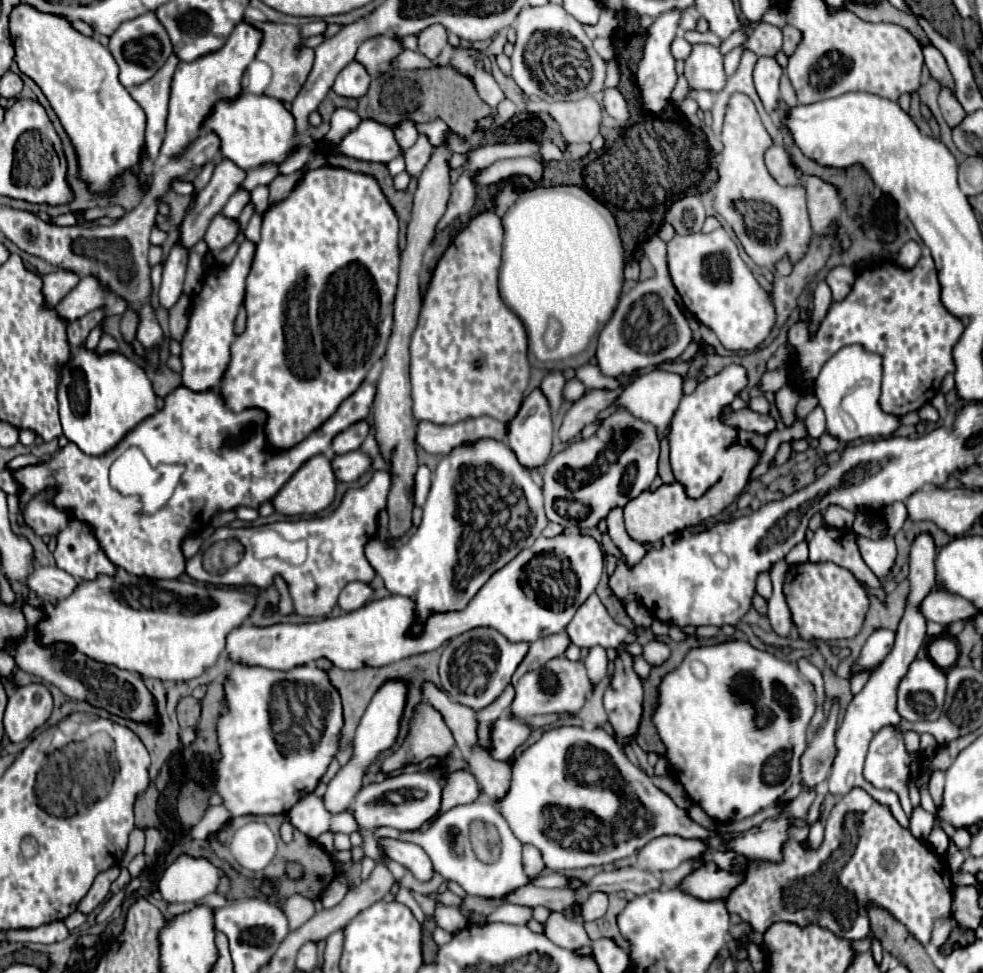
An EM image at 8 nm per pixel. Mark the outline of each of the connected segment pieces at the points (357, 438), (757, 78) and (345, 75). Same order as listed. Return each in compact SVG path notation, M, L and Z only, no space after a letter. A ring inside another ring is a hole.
M356 422L352 424L348 430L340 432L334 440L332 440L332 450L334 454L346 454L346 452L352 452L352 450L358 450L364 442L364 438L368 436L370 432L370 426L368 422Z
M758 58L754 68L754 86L758 90L758 96L766 108L768 114L772 114L778 106L778 80L782 76L782 68L774 58Z
M350 62L334 80L332 90L338 96L346 96L346 98L360 98L366 94L370 84L370 76L366 76L366 68L362 68L362 64L354 64Z

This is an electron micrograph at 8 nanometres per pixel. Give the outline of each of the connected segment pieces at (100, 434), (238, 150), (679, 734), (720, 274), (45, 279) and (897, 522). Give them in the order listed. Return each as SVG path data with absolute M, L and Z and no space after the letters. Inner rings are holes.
M84 346L74 348L68 364L62 368L58 402L66 440L88 456L106 454L138 422L158 412L152 384L136 362L118 352L96 356Z
M242 94L232 102L222 100L216 104L204 128L214 130L220 136L222 156L232 160L242 170L258 168L262 164L272 164L272 162L282 164L300 146L300 136L294 124L294 116L284 108L280 100L274 100L270 96Z
M732 640L732 642L722 642L722 644L702 646L702 648L690 650L686 654L682 665L663 678L658 692L660 692L660 706L658 706L656 714L654 714L654 724L658 728L658 734L660 734L662 742L666 744L666 758L670 760L670 766L674 768L674 774L676 774L678 782L684 786L688 798L694 804L698 804L712 820L720 818L718 822L732 822L732 820L744 820L748 816L754 816L762 808L772 806L792 786L792 782L798 780L798 776L800 776L800 756L804 754L804 750L808 746L806 730L808 730L808 724L810 724L810 720L812 720L812 716L816 712L816 702L814 702L814 686L800 678L796 666L776 658L770 652L754 648L748 642ZM694 662L702 662L704 664L704 676L702 678L696 676L696 672L692 668Z
M724 228L708 234L674 236L668 242L668 268L684 306L700 324L716 332L726 350L752 352L768 338L776 322L772 296L758 284L752 270L740 258L738 244Z
M56 270L52 274L42 276L42 294L44 294L44 304L48 308L54 308L58 300L62 300L74 286L78 284L78 276L72 272L62 272Z
M894 502L894 504L886 506L886 508L882 510L882 514L884 514L884 520L886 520L886 524L888 524L888 532L890 532L892 536L902 528L902 524L904 524L904 520L906 520L906 516L908 516L904 502Z

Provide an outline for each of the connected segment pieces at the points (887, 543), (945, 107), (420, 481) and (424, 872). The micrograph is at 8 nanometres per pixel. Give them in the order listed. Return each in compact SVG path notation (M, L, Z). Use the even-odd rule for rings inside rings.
M866 536L857 537L858 550L862 554L862 560L868 564L868 568L882 580L888 576L890 568L896 560L896 544L892 536L884 536L880 540L872 540Z
M942 88L938 102L940 102L942 116L944 116L944 120L950 128L956 128L958 124L962 124L962 120L966 118L966 112L964 112L964 108L960 106L960 102L956 100L956 96L952 92L946 92L946 88Z
M418 466L416 478L414 478L414 502L416 502L416 506L422 506L426 502L426 496L430 490L430 476L432 476L432 472L426 466Z
M390 840L390 844L386 844L386 848L390 848L390 858L396 860L398 864L402 864L406 870L410 870L416 880L426 882L434 876L434 868L430 866L430 858L426 856L426 852L418 844Z

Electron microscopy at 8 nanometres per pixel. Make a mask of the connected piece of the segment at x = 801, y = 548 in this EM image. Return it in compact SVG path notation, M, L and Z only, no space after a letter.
M803 541L796 545L785 557L789 566L808 561L808 542Z

